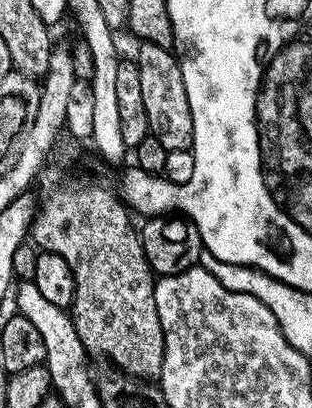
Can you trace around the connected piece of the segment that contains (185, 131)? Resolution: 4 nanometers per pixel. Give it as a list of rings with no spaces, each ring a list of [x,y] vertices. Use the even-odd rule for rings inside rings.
[[[151,41],[137,46],[140,88],[144,95],[144,111],[148,111],[150,132],[167,151],[171,149],[190,149],[194,144],[192,131],[192,107],[188,107],[188,91],[184,87],[184,75],[179,58],[173,52]]]

